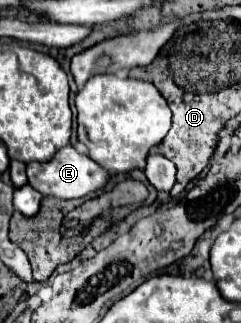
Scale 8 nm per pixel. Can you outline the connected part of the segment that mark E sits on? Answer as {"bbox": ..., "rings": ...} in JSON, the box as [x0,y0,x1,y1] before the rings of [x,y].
{"bbox":[28,145,108,199],"rings":[[[66,145],[60,151],[56,151],[56,155],[46,163],[28,165],[28,183],[42,195],[54,195],[60,199],[84,197],[88,193],[102,189],[106,181],[108,181],[108,173],[98,163],[94,163],[88,155],[80,155],[72,145]]]}

